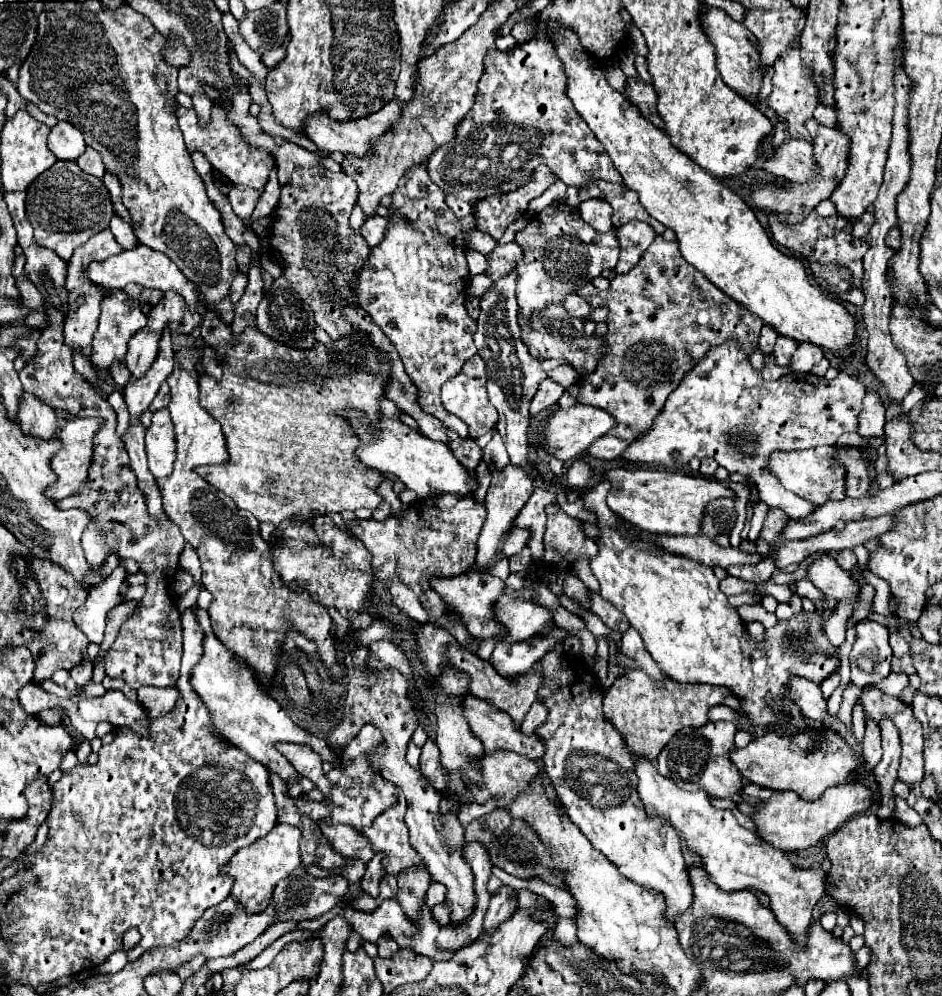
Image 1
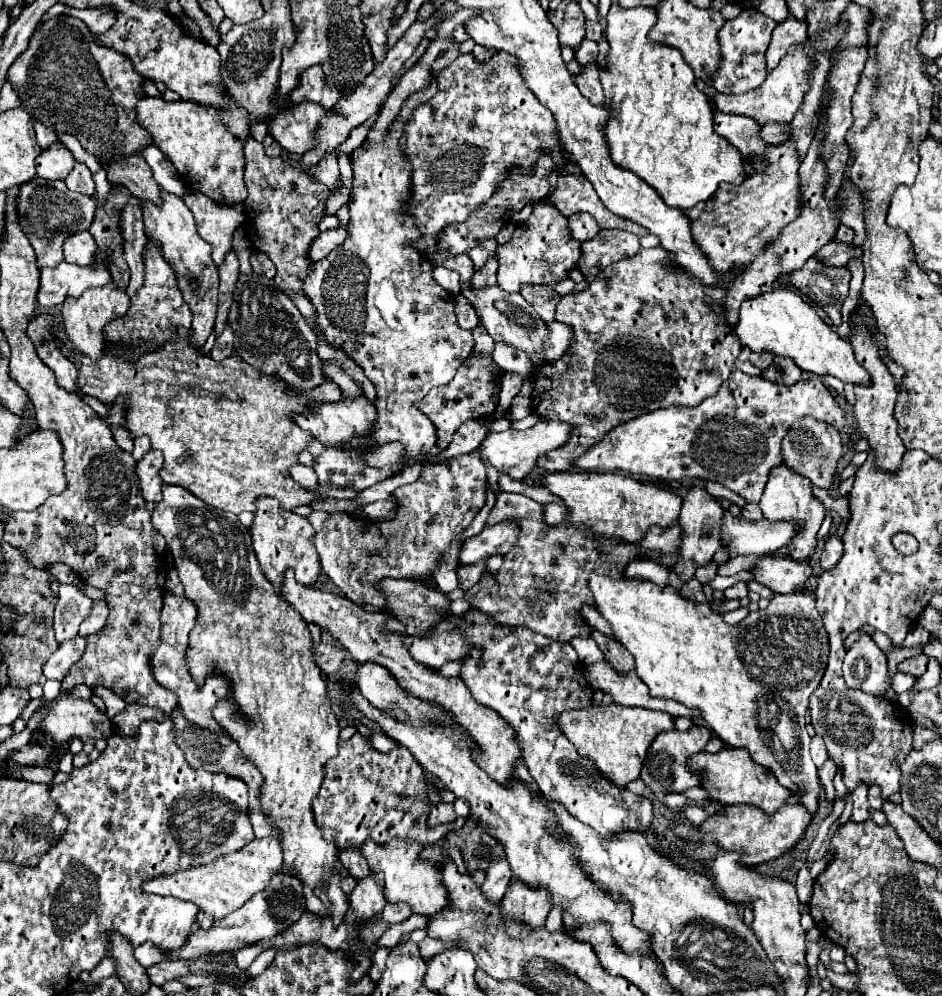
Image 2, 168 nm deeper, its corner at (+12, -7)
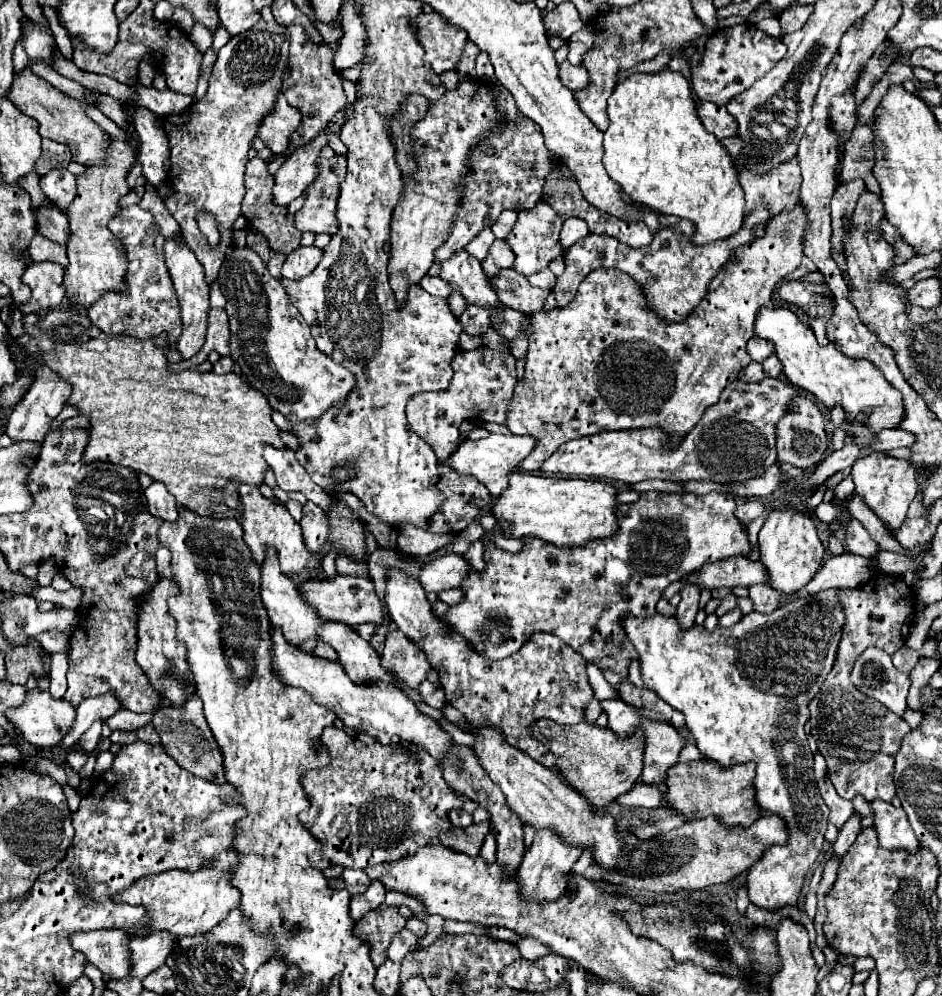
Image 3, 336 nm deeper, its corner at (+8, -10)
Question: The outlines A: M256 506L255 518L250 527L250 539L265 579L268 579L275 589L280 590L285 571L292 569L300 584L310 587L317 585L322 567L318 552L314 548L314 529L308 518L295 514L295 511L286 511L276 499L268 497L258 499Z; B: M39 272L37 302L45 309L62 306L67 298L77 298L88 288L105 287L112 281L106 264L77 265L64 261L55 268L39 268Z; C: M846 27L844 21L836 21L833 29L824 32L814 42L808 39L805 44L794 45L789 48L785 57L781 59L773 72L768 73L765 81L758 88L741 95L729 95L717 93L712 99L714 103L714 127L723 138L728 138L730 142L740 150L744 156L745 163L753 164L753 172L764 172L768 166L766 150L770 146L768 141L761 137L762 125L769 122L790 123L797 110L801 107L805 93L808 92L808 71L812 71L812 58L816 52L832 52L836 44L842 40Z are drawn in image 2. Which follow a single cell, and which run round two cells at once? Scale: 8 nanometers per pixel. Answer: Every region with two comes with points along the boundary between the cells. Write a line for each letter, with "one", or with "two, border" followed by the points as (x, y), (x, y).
A: one
B: one
C: two, border (715, 109), (726, 113), (750, 116), (761, 125)

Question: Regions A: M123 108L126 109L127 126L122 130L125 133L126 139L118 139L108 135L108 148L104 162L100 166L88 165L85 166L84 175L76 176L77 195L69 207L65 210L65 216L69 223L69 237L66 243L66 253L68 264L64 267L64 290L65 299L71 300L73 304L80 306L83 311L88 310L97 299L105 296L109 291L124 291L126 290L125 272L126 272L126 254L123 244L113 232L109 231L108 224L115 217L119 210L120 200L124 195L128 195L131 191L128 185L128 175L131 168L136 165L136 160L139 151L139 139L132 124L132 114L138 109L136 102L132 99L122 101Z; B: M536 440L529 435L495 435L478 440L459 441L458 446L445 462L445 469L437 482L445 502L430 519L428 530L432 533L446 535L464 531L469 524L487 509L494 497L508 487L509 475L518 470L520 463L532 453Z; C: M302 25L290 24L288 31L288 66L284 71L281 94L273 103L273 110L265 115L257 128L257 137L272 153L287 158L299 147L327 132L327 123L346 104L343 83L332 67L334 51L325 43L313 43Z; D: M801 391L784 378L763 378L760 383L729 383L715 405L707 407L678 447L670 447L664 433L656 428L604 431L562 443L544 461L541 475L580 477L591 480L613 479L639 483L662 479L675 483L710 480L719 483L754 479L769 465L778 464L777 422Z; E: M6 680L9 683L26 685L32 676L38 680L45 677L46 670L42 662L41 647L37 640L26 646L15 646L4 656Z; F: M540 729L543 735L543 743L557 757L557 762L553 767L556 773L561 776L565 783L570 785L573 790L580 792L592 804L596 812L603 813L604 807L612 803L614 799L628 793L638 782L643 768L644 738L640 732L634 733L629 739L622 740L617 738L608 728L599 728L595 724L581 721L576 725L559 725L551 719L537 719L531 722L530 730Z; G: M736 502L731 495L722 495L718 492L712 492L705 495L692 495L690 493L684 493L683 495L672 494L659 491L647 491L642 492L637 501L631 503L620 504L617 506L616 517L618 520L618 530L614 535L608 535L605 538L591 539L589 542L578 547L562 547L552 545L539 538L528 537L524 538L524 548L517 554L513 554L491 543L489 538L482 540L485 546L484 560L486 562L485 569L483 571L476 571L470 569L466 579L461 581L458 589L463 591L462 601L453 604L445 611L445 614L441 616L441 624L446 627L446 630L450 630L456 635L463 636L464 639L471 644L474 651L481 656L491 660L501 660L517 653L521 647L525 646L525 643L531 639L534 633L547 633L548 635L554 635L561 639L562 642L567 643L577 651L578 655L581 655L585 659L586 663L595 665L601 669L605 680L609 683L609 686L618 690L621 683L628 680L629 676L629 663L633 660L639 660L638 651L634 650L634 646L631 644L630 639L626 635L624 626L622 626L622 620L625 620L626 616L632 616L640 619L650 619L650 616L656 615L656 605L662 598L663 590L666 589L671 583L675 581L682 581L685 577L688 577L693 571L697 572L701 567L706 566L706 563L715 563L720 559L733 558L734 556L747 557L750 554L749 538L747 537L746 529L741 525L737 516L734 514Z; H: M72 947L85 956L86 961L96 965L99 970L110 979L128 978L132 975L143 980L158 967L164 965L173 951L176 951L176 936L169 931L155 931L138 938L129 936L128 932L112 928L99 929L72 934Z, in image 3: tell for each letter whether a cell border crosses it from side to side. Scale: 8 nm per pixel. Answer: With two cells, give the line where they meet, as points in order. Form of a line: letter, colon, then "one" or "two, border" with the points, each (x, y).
A: one
B: two, border (447, 468), (449, 467), (460, 474), (472, 476), (486, 488), (492, 498)
C: two, border (281, 94), (300, 113), (299, 125), (291, 134), (288, 147), (281, 154)
D: one
E: one
F: one
G: one
H: two, border (130, 936), (127, 950), (130, 953), (131, 974)

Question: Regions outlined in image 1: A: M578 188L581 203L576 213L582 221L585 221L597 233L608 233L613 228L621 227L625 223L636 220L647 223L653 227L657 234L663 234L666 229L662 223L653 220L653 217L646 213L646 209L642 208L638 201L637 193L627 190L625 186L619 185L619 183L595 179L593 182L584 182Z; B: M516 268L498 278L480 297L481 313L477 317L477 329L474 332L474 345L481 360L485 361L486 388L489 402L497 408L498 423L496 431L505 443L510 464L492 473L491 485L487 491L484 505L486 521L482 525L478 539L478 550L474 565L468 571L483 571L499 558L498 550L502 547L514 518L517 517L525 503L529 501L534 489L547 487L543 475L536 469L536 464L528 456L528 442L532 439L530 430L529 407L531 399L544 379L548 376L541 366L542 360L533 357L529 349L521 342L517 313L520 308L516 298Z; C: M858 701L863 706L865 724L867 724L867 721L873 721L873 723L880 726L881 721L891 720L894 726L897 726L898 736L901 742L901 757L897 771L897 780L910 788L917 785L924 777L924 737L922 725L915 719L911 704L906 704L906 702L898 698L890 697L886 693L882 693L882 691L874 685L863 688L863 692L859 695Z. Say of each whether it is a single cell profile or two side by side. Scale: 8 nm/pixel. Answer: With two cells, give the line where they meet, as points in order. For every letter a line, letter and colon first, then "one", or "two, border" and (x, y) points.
A: two, border (581, 202), (585, 199), (603, 199), (611, 209), (611, 223), (614, 227)
B: two, border (510, 464), (520, 467), (528, 475), (534, 488)
C: one

